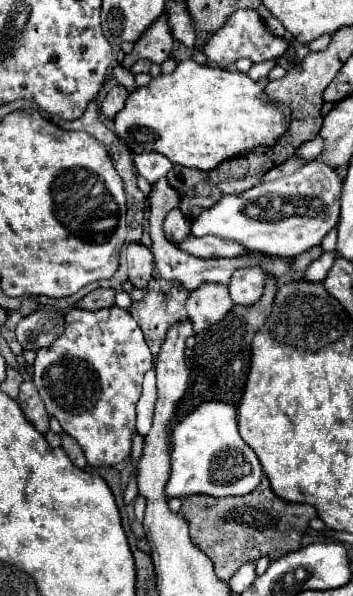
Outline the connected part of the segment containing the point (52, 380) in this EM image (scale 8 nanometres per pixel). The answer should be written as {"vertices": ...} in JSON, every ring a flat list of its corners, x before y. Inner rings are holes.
{"vertices":[[120,307,86,311,70,309,66,319,66,331,56,339,56,347,36,351,32,365,34,385,46,405,50,417,56,417,70,437,82,447,90,467,112,467,130,455,130,439,136,431,136,403,142,393,142,379,148,369,154,367,154,357,142,337,138,323,132,315]]}

